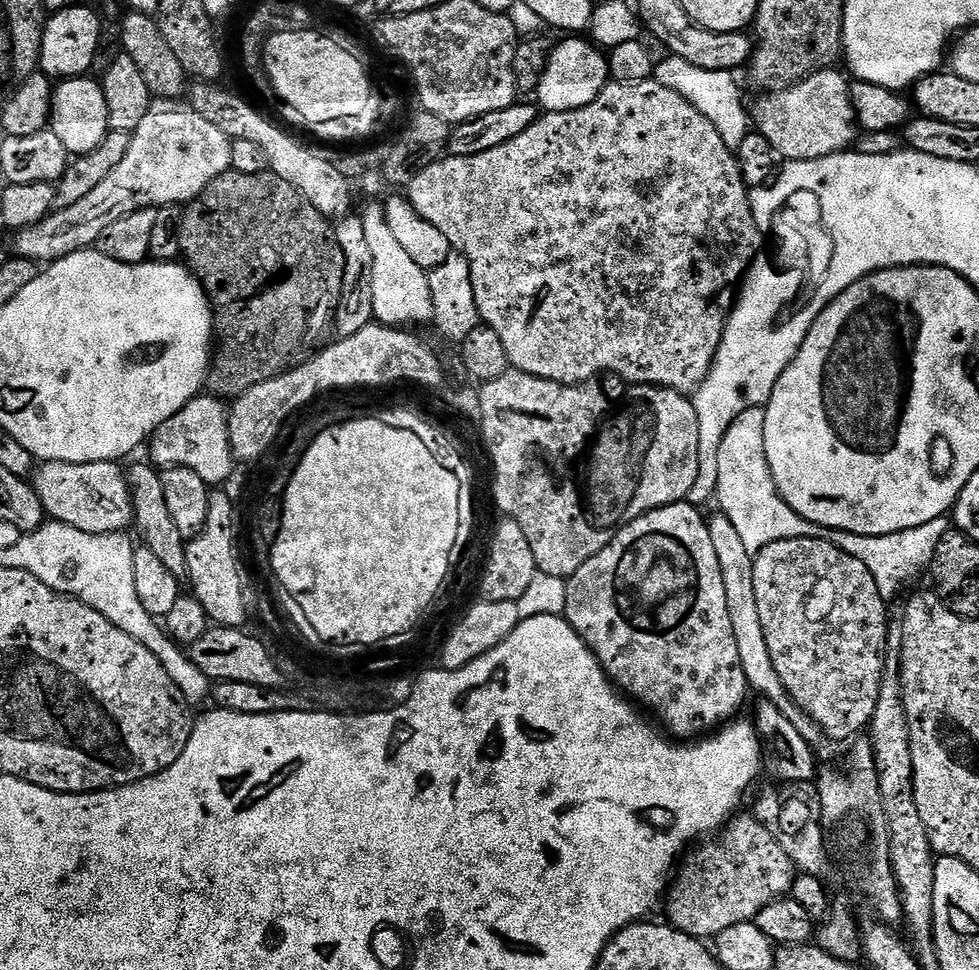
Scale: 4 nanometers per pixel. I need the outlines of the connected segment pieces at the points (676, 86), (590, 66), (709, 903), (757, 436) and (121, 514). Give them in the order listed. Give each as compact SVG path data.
M669 55L661 63L659 61L655 65L652 76L662 86L667 86L670 90L682 94L699 113L704 114L710 122L713 122L728 148L733 150L740 148L742 139L748 136L750 131L750 116L747 107L742 104L742 96L733 73L702 70L701 67L693 66L685 59Z
M564 38L549 55L548 65L534 93L544 112L573 112L582 106L590 106L610 82L608 56L595 43L580 39L584 38Z
M744 815L728 821L713 848L697 847L692 850L697 852L689 851L679 861L666 892L666 920L672 927L697 938L715 938L722 930L730 930L730 926L753 923L770 902L791 893L791 858L755 815Z
M751 408L738 414L730 422L730 430L726 430L726 438L722 438L722 446L718 446L718 486L714 497L720 503L719 511L738 530L743 545L752 557L772 542L783 539L824 539L832 543L838 550L845 551L853 558L858 558L874 574L874 582L878 582L878 590L885 602L903 590L920 571L927 569L934 558L934 550L938 542L942 542L942 534L953 531L954 524L948 516L934 518L934 522L926 522L926 526L914 526L914 530L902 530L898 534L885 536L863 536L839 532L833 528L823 528L806 518L802 518L780 496L774 478L770 474L770 466L766 458L766 414L764 408Z
M110 460L71 464L70 462L41 463L35 469L34 487L45 513L55 523L86 530L86 534L124 532L133 523L132 491L125 469Z

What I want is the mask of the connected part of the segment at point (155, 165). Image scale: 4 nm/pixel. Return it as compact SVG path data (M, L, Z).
M157 99L146 110L146 118L132 133L126 158L110 170L110 175L82 202L59 208L29 228L21 228L10 243L16 256L35 260L47 266L75 252L91 249L99 241L102 230L126 214L143 208L162 209L184 206L199 200L210 182L214 182L232 166L232 140L218 126L213 126L187 102Z

